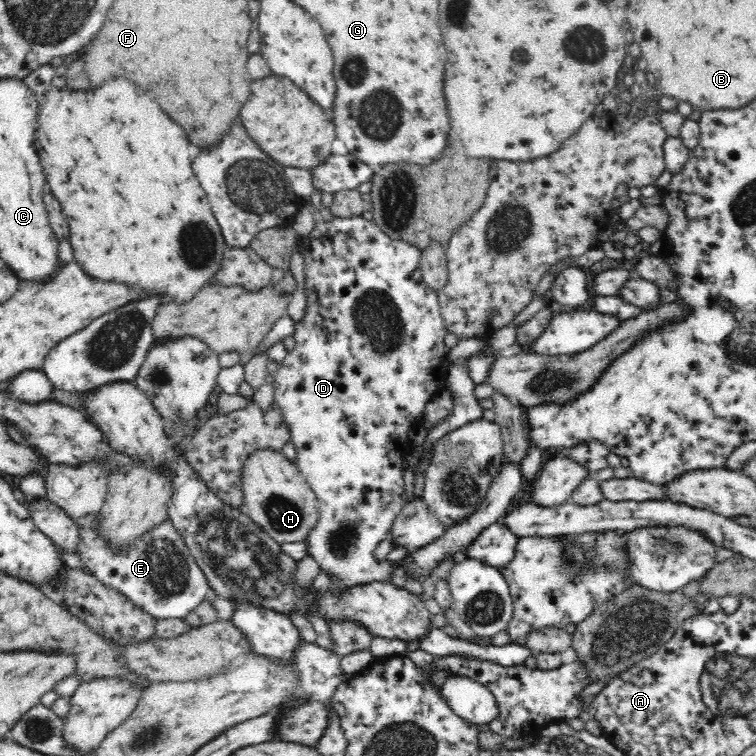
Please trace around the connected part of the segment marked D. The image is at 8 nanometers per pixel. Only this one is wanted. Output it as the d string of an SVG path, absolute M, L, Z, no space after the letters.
M362 215L355 217L333 217L329 222L325 222L319 217L313 231L307 235L307 251L305 252L304 263L306 266L306 288L308 289L308 306L306 306L305 316L295 325L294 339L295 345L280 363L280 368L272 375L274 401L280 409L282 417L290 431L290 440L296 449L294 464L305 475L310 489L316 495L318 501L318 520L314 528L304 540L306 543L306 557L314 559L320 567L320 572L325 573L331 579L331 587L328 591L339 597L344 591L363 584L373 582L391 583L392 577L397 570L409 573L407 557L400 561L390 561L387 557L381 560L374 557L376 546L382 541L390 538L393 522L404 505L408 503L408 498L404 493L404 480L402 479L402 462L406 454L412 451L408 436L410 430L416 423L416 418L423 415L426 404L434 396L448 387L447 367L444 366L444 354L448 347L444 342L447 332L443 318L441 317L440 300L434 289L428 287L422 281L420 272L421 250L404 240L396 240L388 236L374 222L366 220Z

